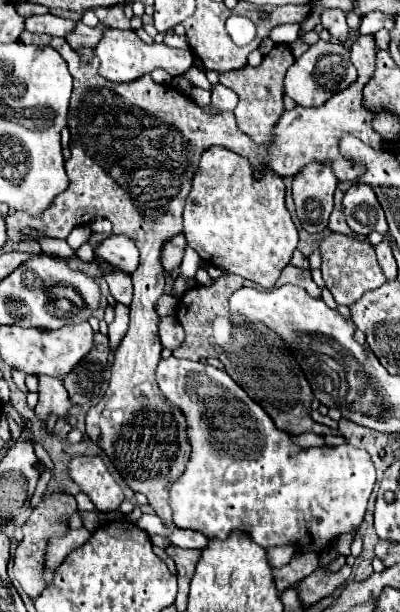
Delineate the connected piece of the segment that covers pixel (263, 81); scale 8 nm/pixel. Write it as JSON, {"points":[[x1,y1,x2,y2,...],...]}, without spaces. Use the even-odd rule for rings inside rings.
{"points":[[276,45,262,61,260,67,244,67,238,71,226,71,220,75,220,83,234,93,238,93,240,101,238,107,234,109,234,117,238,121,238,127,242,133,252,137,254,143,258,145,272,145,272,135,274,135,274,125,284,113,282,105,282,83,286,69,294,63,294,55,290,53,288,45]]}

